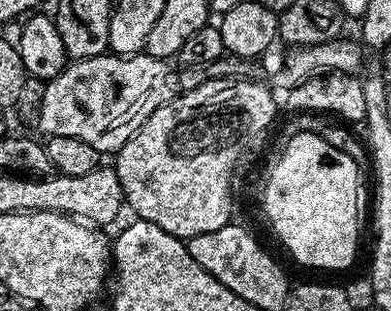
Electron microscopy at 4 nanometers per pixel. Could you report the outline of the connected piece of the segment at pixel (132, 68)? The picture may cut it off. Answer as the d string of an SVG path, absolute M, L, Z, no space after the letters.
M146 52L142 54L105 53L92 58L80 58L64 66L63 71L46 83L43 103L37 119L37 126L47 136L77 136L99 150L100 155L113 156L123 147L125 140L180 91L192 90L205 81L205 74L199 70L183 70L179 75L171 74L172 63L165 58L154 58Z

